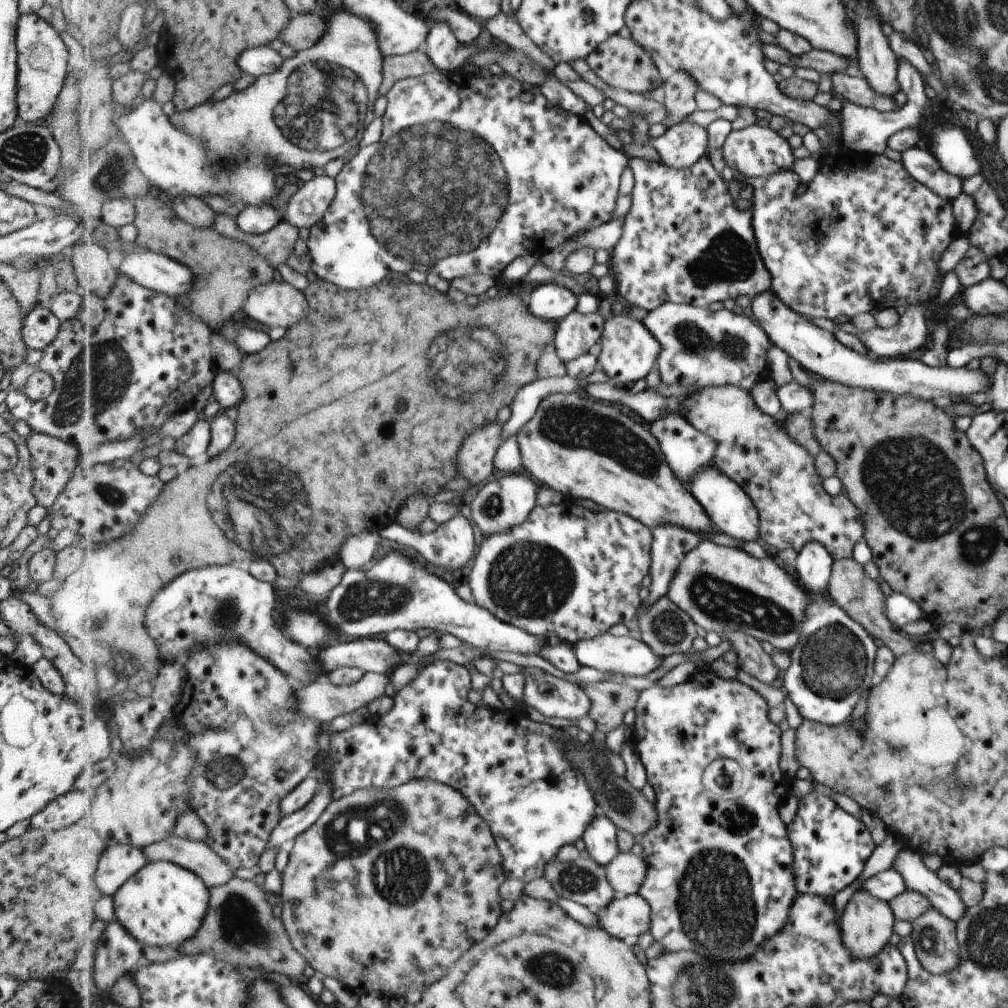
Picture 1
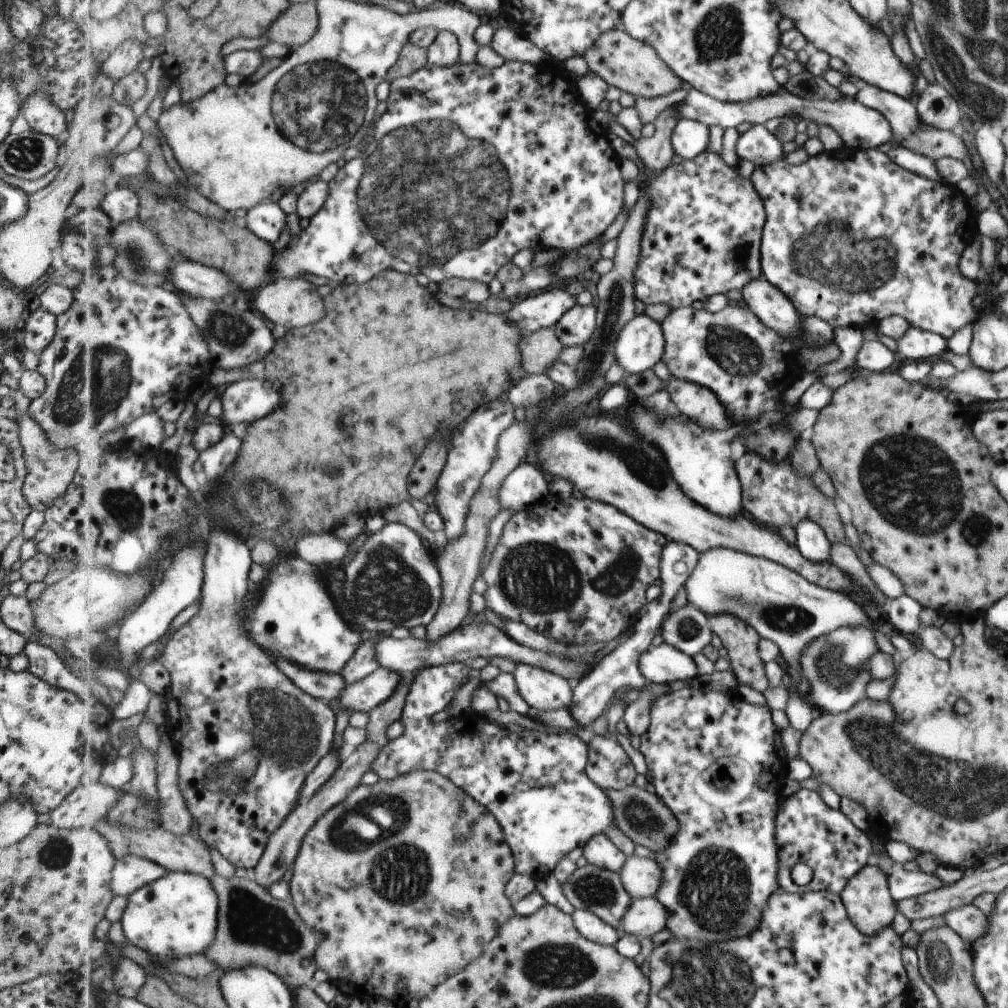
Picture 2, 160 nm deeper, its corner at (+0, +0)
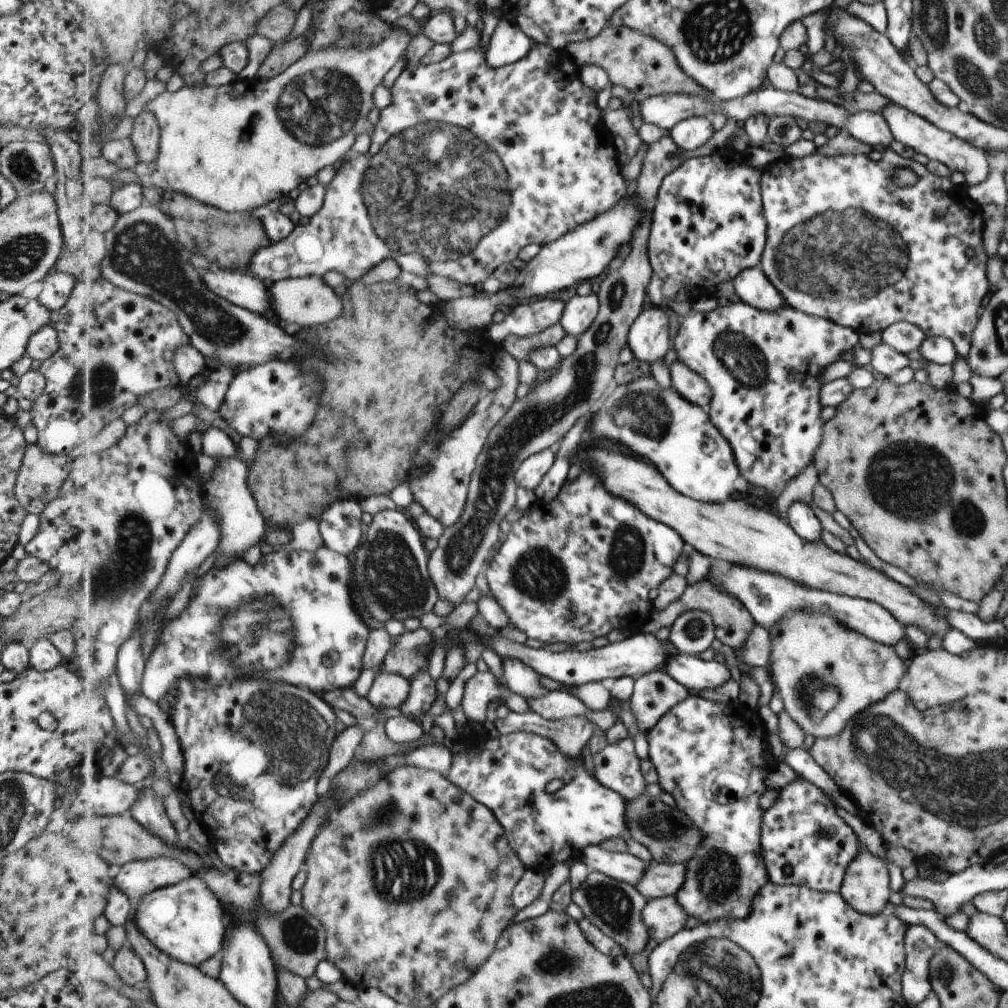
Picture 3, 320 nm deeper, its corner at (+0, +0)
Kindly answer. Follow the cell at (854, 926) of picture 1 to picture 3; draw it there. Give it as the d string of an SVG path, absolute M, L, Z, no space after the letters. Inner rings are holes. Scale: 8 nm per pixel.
M864 848L847 866L839 894L860 913L883 912L889 898L885 864Z

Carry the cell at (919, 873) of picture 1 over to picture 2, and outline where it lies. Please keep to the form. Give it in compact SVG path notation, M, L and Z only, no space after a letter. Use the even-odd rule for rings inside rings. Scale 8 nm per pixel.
M973 904L951 909L942 915L945 925L963 938L967 945L985 936L989 921L987 917Z

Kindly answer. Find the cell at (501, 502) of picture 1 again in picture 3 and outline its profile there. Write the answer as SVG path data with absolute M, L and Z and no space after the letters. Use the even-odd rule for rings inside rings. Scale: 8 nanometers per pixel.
M547 449L526 458L515 473L518 486L535 490L539 486L539 482L543 480L543 476L555 464L555 453L555 451Z

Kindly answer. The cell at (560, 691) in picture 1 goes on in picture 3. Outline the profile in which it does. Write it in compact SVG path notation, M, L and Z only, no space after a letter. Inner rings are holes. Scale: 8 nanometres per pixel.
M507 657L504 662L504 675L508 690L516 695L527 697L543 696L547 690L539 682L539 673L519 659Z

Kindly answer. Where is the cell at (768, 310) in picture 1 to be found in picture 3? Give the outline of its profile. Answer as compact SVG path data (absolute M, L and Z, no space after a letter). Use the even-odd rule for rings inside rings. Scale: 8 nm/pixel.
M761 266L745 270L733 281L736 294L749 306L765 312L782 308L784 304L782 295L763 274Z

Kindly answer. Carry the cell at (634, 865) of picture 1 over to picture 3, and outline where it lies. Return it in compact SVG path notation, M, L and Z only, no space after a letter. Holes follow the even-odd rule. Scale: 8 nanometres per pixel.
M686 863L649 864L643 881L635 886L648 901L666 896L676 896L685 886L687 871Z

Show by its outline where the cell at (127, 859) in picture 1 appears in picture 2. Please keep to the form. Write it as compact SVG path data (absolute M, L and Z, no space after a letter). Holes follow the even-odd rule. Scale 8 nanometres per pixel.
M127 855L117 860L111 879L112 889L117 896L130 897L140 888L171 872L164 866L137 855Z

